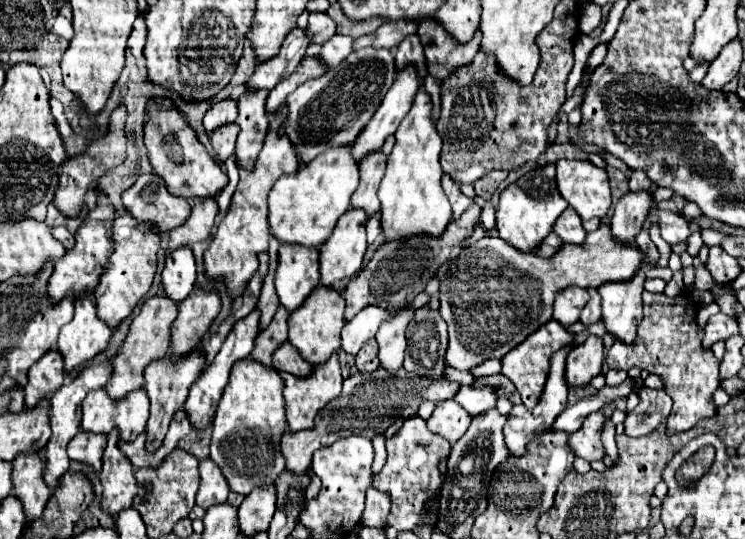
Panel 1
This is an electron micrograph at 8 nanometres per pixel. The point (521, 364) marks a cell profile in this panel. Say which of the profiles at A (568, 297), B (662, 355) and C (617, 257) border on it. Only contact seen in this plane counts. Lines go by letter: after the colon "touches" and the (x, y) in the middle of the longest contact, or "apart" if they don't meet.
A: touches (559, 321)
B: apart
C: touches (526, 337)

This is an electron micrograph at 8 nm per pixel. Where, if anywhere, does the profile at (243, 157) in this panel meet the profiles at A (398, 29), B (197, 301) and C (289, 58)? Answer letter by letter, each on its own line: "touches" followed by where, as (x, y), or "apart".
A: apart
B: apart
C: touches (256, 89)

